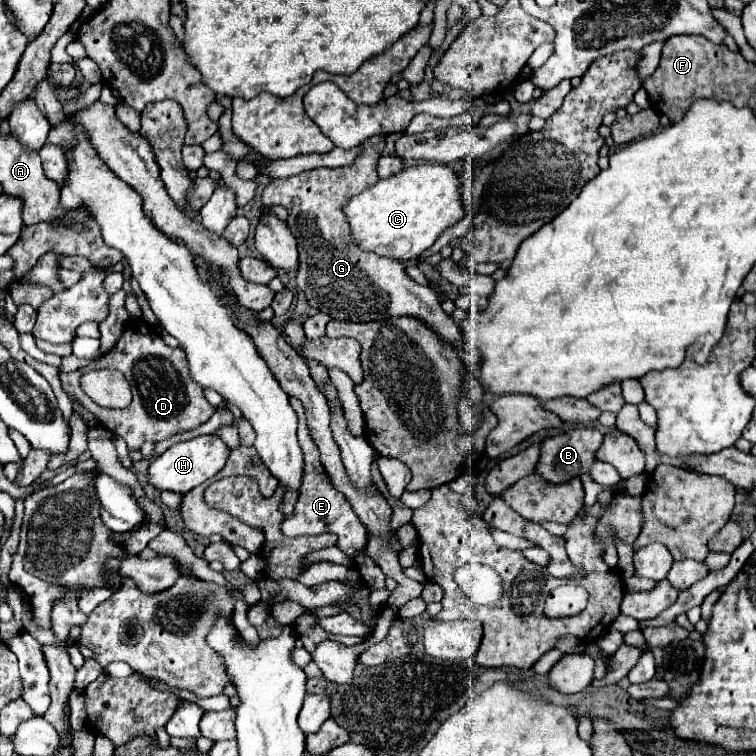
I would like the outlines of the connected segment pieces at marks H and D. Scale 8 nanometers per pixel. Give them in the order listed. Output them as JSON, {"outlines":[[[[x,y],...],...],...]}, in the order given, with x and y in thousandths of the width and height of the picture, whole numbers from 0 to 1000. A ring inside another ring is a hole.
{"outlines":[[[[284,574],[258,577],[253,582],[229,587],[224,595],[218,595],[213,603],[208,603],[194,622],[197,638],[210,648],[226,648],[234,653],[245,653],[253,646],[282,632],[298,616],[300,606],[303,606],[303,590],[290,577],[284,577]]],[[[171,423],[165,429],[163,444],[149,458],[149,463],[139,468],[139,474],[134,474],[126,481],[118,481],[115,487],[107,487],[107,489],[99,489],[91,495],[81,495],[78,500],[81,500],[83,516],[89,521],[97,521],[118,545],[123,545],[134,558],[139,558],[139,563],[149,574],[157,574],[160,579],[165,579],[171,595],[187,595],[189,585],[208,587],[231,574],[250,571],[250,569],[271,561],[284,545],[284,540],[271,529],[269,513],[250,500],[245,466],[239,460],[221,458],[213,450],[213,444],[189,423]],[[131,487],[152,487],[168,500],[168,505],[176,516],[176,532],[171,540],[165,540],[165,542],[134,540],[110,521],[110,516],[104,511],[104,500],[112,492],[131,489]]]]}

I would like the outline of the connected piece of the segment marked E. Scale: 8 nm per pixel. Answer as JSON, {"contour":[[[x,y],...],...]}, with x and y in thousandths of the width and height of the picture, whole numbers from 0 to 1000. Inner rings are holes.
{"contour":[[[390,524],[385,526],[385,537],[396,550],[396,571],[393,574],[396,574],[396,590],[398,590],[401,606],[403,606],[403,627],[401,627],[401,635],[398,635],[398,659],[393,661],[393,675],[388,677],[388,685],[374,688],[372,698],[374,698],[377,706],[427,706],[427,704],[440,704],[440,706],[448,709],[446,725],[451,725],[459,735],[467,738],[467,733],[485,720],[485,709],[483,709],[485,701],[483,701],[483,696],[478,696],[478,688],[472,685],[472,680],[467,677],[467,672],[456,661],[456,656],[451,651],[446,651],[438,643],[438,635],[430,630],[427,614],[422,611],[422,595],[414,587],[414,582],[409,579],[401,537]]]}

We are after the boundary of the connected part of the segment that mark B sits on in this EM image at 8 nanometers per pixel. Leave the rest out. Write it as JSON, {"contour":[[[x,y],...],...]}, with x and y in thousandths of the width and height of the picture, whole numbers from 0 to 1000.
{"contour":[[[758,566],[721,579],[710,624],[731,640],[742,640],[779,624],[798,579],[800,577],[784,566]]]}

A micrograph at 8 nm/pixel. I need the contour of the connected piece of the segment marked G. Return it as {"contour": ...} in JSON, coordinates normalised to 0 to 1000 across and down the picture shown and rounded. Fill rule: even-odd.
{"contour":[[[496,180],[480,188],[483,198],[470,217],[456,222],[417,222],[382,235],[364,235],[348,251],[348,270],[372,270],[382,278],[380,299],[393,317],[396,360],[393,378],[406,392],[411,407],[433,413],[440,423],[493,426],[522,418],[544,418],[567,431],[581,447],[628,489],[636,476],[626,476],[615,463],[615,439],[581,399],[573,381],[546,373],[530,347],[488,336],[462,320],[462,294],[456,294],[456,267],[493,246],[501,235],[496,228],[499,209],[509,196],[509,183]]]}

